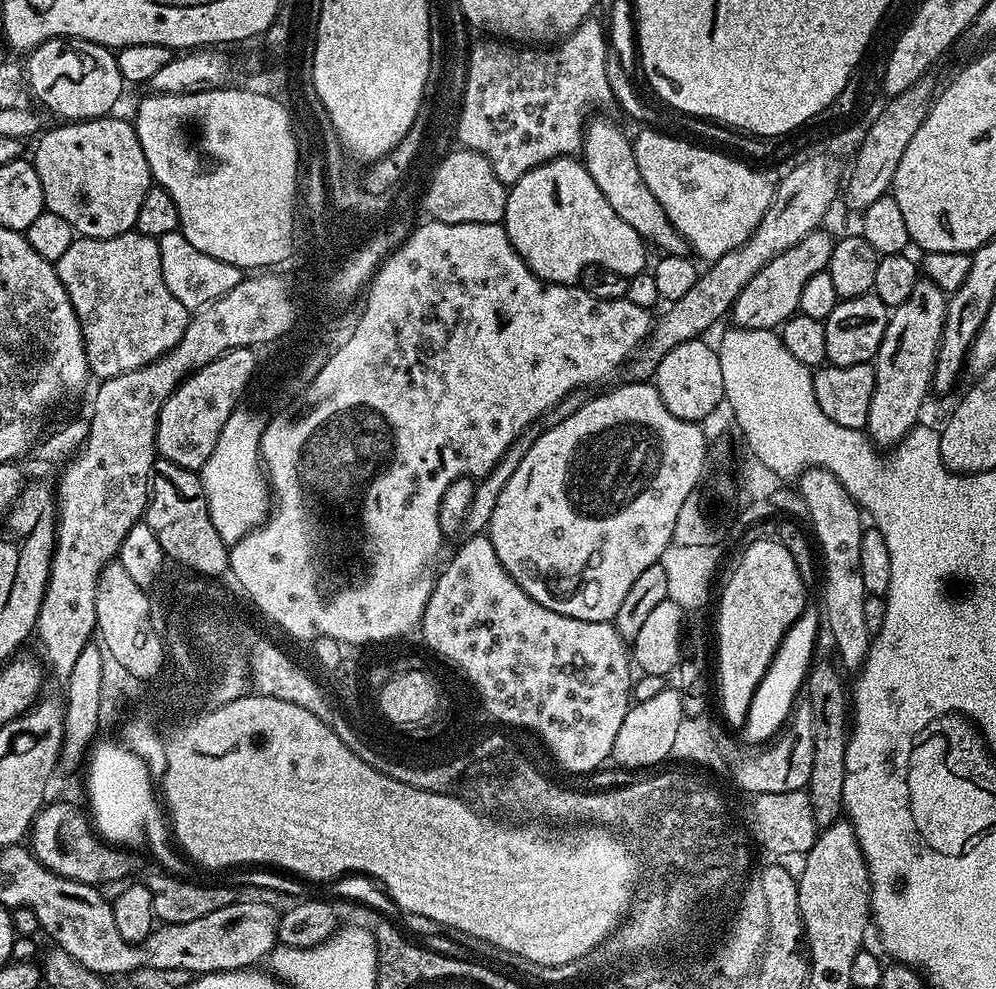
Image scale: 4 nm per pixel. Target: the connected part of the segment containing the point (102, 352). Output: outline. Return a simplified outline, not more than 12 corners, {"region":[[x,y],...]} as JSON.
{"region":[[73,239],[54,263],[93,377],[169,352],[190,309],[159,240]]}

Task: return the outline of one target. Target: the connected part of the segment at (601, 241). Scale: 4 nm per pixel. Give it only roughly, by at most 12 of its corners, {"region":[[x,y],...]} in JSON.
{"region":[[571,156],[522,174],[502,223],[548,284],[627,277],[649,249]]}

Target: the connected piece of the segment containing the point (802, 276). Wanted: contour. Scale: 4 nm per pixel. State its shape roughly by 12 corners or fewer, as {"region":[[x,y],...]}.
{"region":[[824,230],[782,250],[738,294],[735,327],[779,329],[830,262]]}

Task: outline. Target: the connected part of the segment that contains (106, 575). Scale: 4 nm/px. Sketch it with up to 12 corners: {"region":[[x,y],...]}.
{"region":[[107,564],[98,582],[103,651],[137,681],[159,677],[163,635],[149,593]]}

